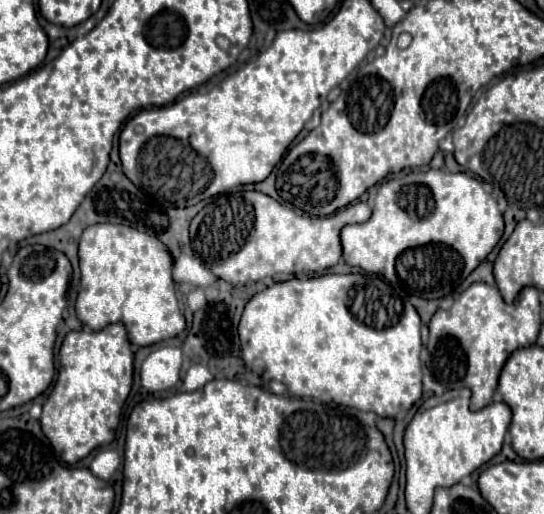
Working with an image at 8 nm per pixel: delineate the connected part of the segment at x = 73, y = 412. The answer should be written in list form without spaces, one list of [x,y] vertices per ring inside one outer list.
[[[110,323],[102,331],[70,331],[60,347],[58,381],[52,387],[40,425],[62,461],[74,465],[92,449],[114,439],[122,405],[132,389],[132,347],[122,323]]]

